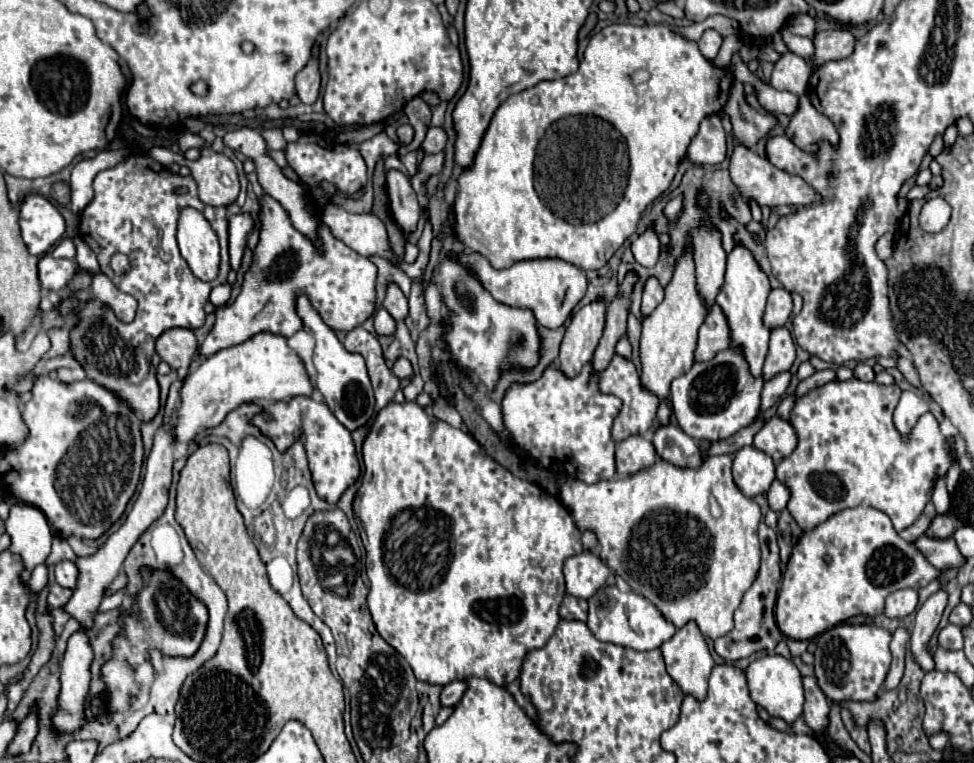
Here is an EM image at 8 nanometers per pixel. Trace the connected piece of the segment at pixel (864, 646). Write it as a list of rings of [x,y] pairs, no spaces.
[[[836,625],[824,633],[818,635],[816,639],[816,651],[814,651],[814,677],[818,681],[818,687],[822,689],[822,693],[836,703],[842,701],[874,701],[880,693],[880,689],[884,687],[884,679],[888,675],[890,669],[890,639],[892,635],[876,625]]]

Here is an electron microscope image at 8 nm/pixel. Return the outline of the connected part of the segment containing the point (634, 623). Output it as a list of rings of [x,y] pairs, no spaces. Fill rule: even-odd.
[[[604,587],[594,597],[590,597],[588,605],[590,609],[586,625],[590,627],[594,637],[598,637],[604,643],[630,647],[634,651],[650,651],[658,649],[664,641],[668,641],[676,633],[676,627],[670,625],[650,601],[632,591],[624,593],[618,587]]]

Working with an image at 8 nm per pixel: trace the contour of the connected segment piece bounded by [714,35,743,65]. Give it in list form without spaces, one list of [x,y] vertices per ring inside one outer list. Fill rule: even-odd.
[[[731,35],[723,39],[723,43],[714,59],[714,65],[730,65],[730,59],[736,51],[743,45],[741,38],[738,35]]]

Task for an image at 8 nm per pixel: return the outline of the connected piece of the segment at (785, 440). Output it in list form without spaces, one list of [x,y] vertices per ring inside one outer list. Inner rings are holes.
[[[774,415],[756,433],[754,447],[770,455],[772,461],[778,465],[784,457],[788,457],[796,449],[796,433],[788,421],[782,421],[780,417]]]

